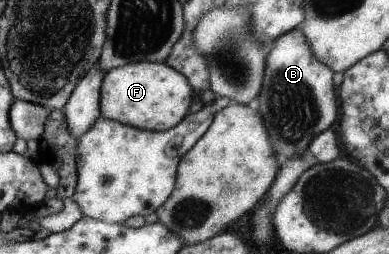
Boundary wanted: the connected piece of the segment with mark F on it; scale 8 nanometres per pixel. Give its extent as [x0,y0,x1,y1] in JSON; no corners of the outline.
[100,61,194,132]

